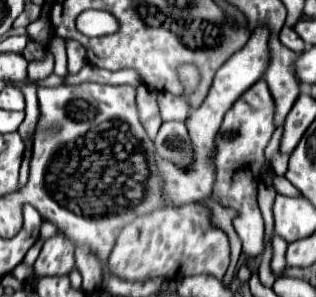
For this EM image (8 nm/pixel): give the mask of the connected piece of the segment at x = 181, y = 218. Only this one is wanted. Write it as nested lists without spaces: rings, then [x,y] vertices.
[[[201,203],[181,207],[165,207],[149,215],[137,217],[123,227],[115,249],[107,261],[107,269],[121,279],[141,281],[147,277],[181,279],[189,275],[211,275],[219,281],[229,267],[229,239],[227,233],[211,223],[211,211]]]

